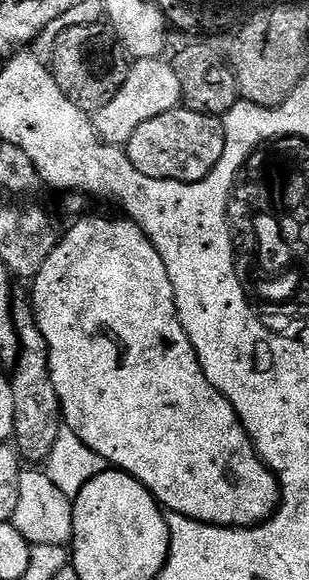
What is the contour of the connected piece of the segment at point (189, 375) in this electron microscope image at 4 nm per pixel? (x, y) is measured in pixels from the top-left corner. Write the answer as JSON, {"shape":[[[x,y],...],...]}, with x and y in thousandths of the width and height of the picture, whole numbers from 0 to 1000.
{"shape":[[[252,374],[239,381],[249,384],[214,403],[207,398],[194,405],[181,428],[165,434],[165,441],[152,441],[152,455],[126,462],[120,478],[100,486],[107,541],[120,547],[126,566],[152,586],[165,662],[178,662],[178,676],[191,683],[207,733],[236,741],[256,752],[256,759],[269,759],[269,766],[282,766],[282,772],[307,778],[356,805],[447,824],[537,881],[579,886],[589,895],[618,900],[657,900],[667,907],[790,910],[848,905],[880,893],[900,876],[909,836],[896,833],[896,819],[880,817],[835,786],[832,774],[799,752],[761,703],[748,703],[741,691],[689,667],[683,655],[670,655],[631,600],[618,600],[618,586],[605,586],[605,572],[592,572],[592,559],[579,559],[553,476],[540,476],[540,455],[528,455],[528,441],[502,434],[502,421],[489,421],[489,414],[476,414],[469,402],[414,374],[288,374]]]}

